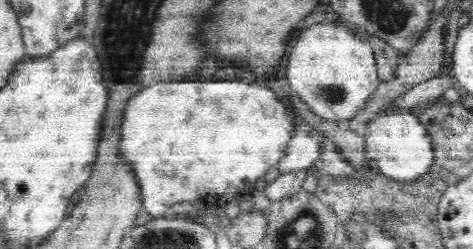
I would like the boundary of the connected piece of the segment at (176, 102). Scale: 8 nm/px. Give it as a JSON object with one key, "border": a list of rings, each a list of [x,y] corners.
{"border":[[[204,80],[204,82],[168,82],[168,84],[156,84],[148,90],[142,90],[136,94],[136,98],[131,98],[128,104],[128,112],[124,115],[123,149],[128,151],[128,158],[135,163],[135,171],[139,177],[139,185],[143,191],[143,208],[153,217],[165,217],[169,215],[170,206],[175,203],[195,203],[198,198],[205,199],[207,195],[233,197],[235,194],[248,196],[255,188],[255,182],[264,176],[270,168],[274,168],[286,156],[289,142],[295,136],[294,127],[296,119],[288,106],[280,102],[272,90],[256,86],[256,84],[246,84],[242,80]]]}

